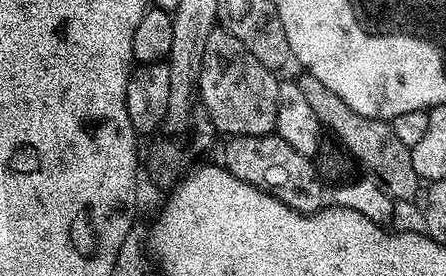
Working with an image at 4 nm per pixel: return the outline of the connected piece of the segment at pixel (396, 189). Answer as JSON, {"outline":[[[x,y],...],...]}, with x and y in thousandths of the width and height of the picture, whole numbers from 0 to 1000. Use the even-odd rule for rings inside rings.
{"outline":[[[679,264],[668,275],[666,297],[675,337],[684,337],[693,384],[702,409],[711,409],[711,438],[726,471],[742,478],[749,500],[783,540],[796,572],[798,594],[816,620],[825,645],[839,656],[881,732],[913,725],[924,728],[937,717],[935,699],[944,652],[926,601],[922,536],[901,522],[890,500],[870,435],[818,424],[816,413],[787,399],[783,380],[765,351],[756,351],[742,322],[729,322],[711,279]]]}

